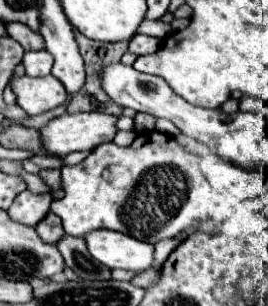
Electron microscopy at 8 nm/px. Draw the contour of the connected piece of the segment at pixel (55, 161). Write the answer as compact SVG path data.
M34 156L30 160L34 164L38 164L40 168L62 168L62 158L54 158L54 156Z

